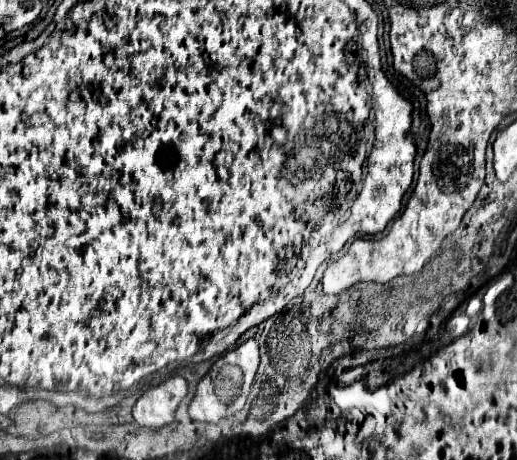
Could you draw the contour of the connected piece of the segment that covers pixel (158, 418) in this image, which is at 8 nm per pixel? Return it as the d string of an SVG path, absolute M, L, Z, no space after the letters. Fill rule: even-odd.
M175 375L163 381L161 385L151 387L137 399L133 407L135 423L141 427L157 427L157 429L173 423L177 405L187 395L187 391L189 391L187 381L181 375Z

